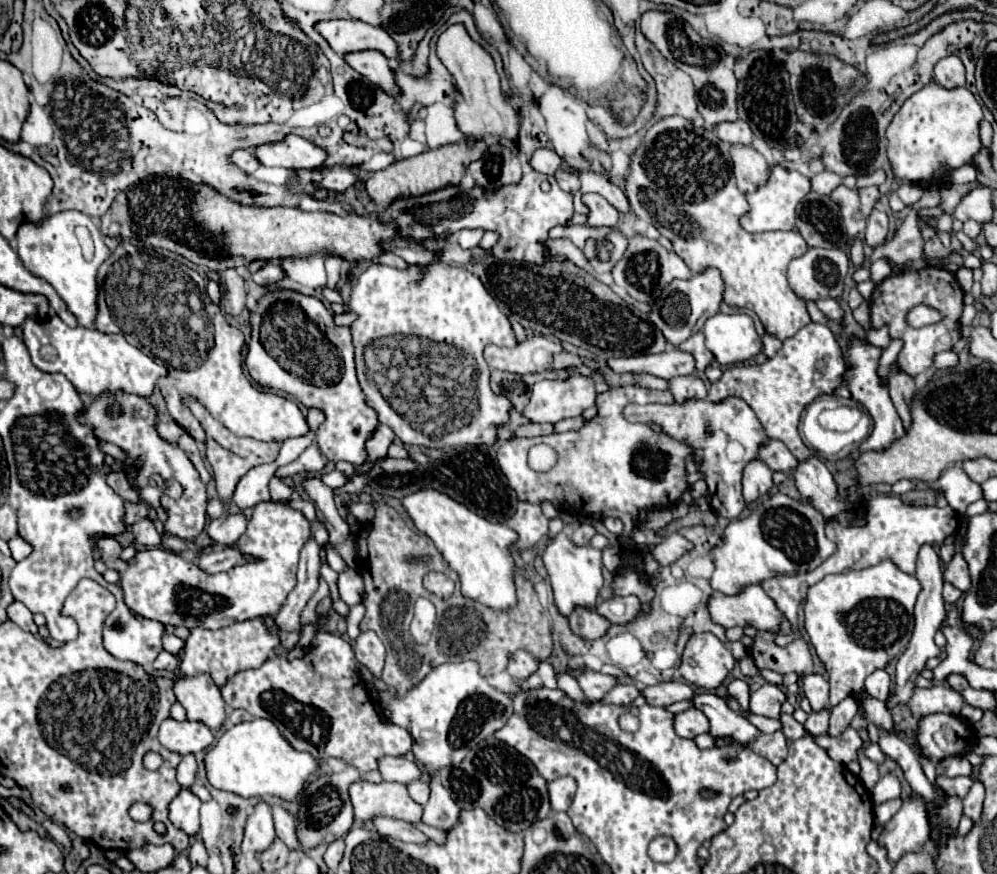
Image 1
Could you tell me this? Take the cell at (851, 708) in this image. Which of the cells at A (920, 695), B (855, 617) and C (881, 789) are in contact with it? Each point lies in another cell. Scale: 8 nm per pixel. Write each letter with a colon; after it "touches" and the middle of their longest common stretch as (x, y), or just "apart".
A: apart
B: touches (844, 699)
C: apart

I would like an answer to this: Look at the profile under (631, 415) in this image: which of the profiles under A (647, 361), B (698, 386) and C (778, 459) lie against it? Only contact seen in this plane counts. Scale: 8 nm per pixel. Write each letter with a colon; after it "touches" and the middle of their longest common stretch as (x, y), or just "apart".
A: apart
B: touches (689, 398)
C: touches (758, 445)

